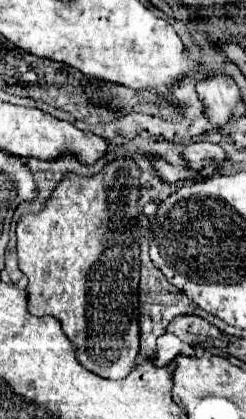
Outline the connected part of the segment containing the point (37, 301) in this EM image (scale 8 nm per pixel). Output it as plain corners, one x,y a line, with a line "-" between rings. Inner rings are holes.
114,159
96,175
66,175
44,207
38,213
24,213
16,225
16,251
28,277
30,313
56,317
74,341
78,361
108,379
124,379
138,353
140,193
136,161
-
110,169
114,175
108,175

